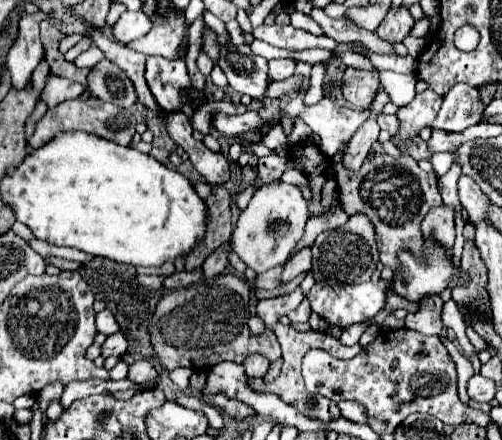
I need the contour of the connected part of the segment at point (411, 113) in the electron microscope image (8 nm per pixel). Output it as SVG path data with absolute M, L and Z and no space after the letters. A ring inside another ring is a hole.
M431 89L415 95L415 99L409 105L399 109L397 117L401 119L401 133L395 135L393 139L399 143L405 143L405 141L411 141L413 137L417 137L423 127L429 127L435 121L441 101L443 101L443 97L433 93Z

